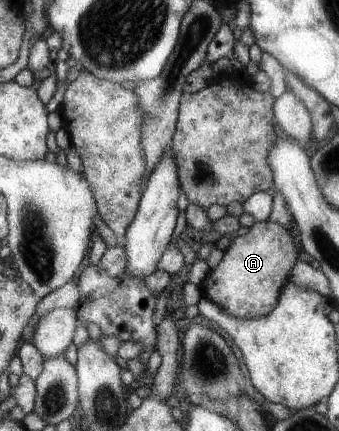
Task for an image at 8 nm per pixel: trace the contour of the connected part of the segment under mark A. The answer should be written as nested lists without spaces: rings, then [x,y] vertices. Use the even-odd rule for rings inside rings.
[[[270,220],[256,221],[248,228],[244,236],[238,236],[230,242],[230,246],[224,251],[222,261],[208,272],[208,276],[202,280],[201,294],[203,298],[212,300],[222,310],[226,310],[234,318],[258,318],[268,314],[276,307],[278,296],[282,292],[282,286],[290,282],[290,270],[299,261],[299,250],[296,248],[288,230],[280,224],[274,224]]]

